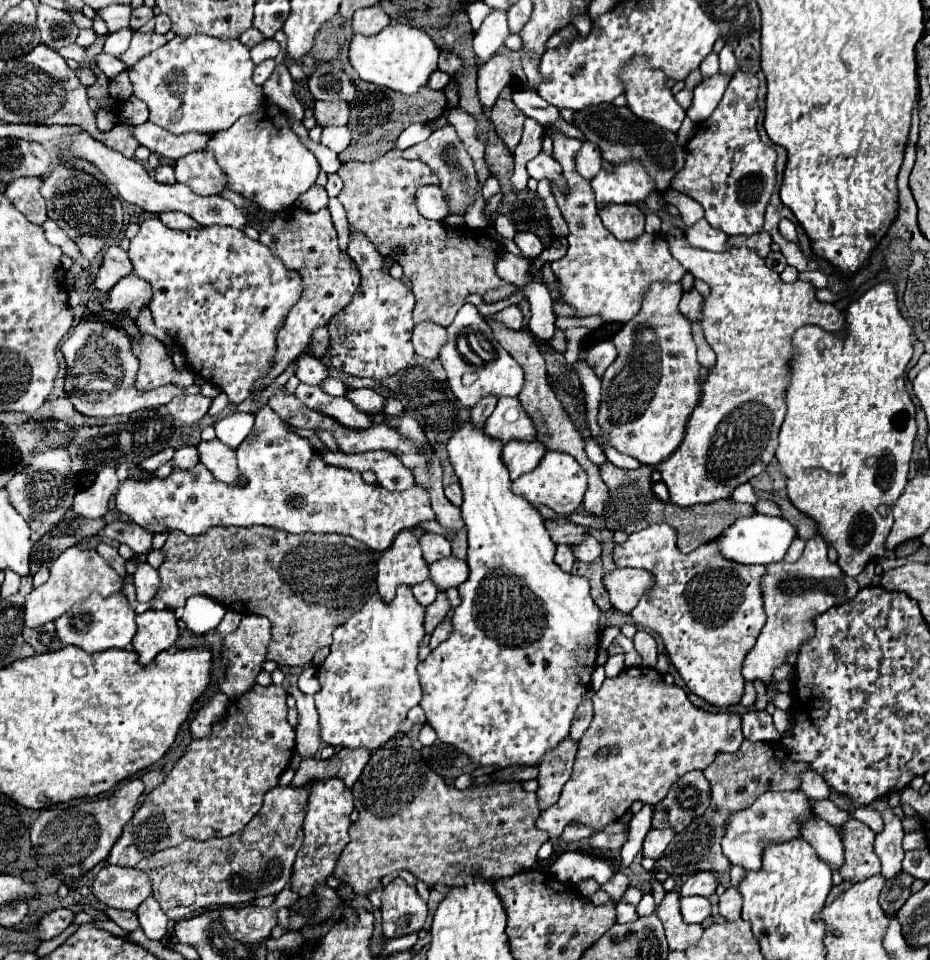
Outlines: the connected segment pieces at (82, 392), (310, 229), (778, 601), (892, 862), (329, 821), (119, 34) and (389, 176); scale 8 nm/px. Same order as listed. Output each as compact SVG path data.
M96 318L82 320L72 336L68 336L60 346L66 358L66 378L64 378L64 392L70 398L72 406L84 416L108 418L118 414L132 414L144 408L156 408L168 404L170 398L182 394L200 393L196 384L183 389L177 386L163 386L148 392L138 392L134 388L134 378L138 372L138 360L130 350L128 334L122 328L114 328L108 322L100 322Z
M288 208L270 222L268 230L260 234L260 242L266 244L274 256L282 260L286 268L302 276L302 298L292 306L282 330L276 340L276 354L272 358L272 368L256 382L254 396L278 378L290 362L294 362L310 344L314 328L326 326L328 320L348 306L356 288L360 284L360 274L348 254L340 252L338 236L330 218L330 212L324 208L320 212L306 212L300 208Z
M816 534L806 542L802 556L788 564L788 562L772 562L766 566L766 574L762 576L762 598L764 598L764 612L766 624L754 644L754 648L744 658L742 676L746 680L772 680L772 672L776 666L786 662L788 652L798 652L802 642L810 638L814 632L814 618L832 606L840 606L858 594L860 586L854 578L846 576L834 562L826 556L828 546Z
M882 798L882 802L874 802L874 806L870 808L876 808L880 810L882 818L884 818L884 830L880 834L876 834L876 842L874 842L874 850L878 854L878 858L882 860L882 876L884 878L894 878L900 870L902 870L902 860L904 860L904 850L902 850L902 836L904 836L904 830L902 830L902 824L900 824L900 818L892 814L892 808L888 804L888 800Z
M322 778L312 782L310 800L304 818L304 844L298 850L292 874L292 886L300 896L308 896L316 884L324 884L324 880L332 874L338 854L348 844L348 828L350 828L350 812L354 810L352 792L344 786L340 778Z
M120 28L112 34L108 34L106 44L104 44L104 52L112 54L112 56L120 56L128 48L130 38L132 38L132 28Z
M394 148L374 162L346 162L340 166L338 176L344 182L344 188L338 196L338 200L346 208L350 230L366 234L366 238L376 246L376 250L382 256L390 256L394 250L398 250L396 262L404 268L404 276L412 282L412 292L416 296L416 308L414 308L416 324L434 322L440 326L450 326L456 312L464 306L466 296L480 294L484 298L484 302L494 304L516 292L516 286L512 282L502 282L502 278L496 274L494 266L502 252L502 246L498 240L490 238L488 232L484 232L484 230L472 230L468 226L450 228L450 226L444 226L442 222L426 220L418 212L418 208L416 208L418 188L422 188L426 184L440 184L438 176L424 162L406 160L402 156L402 150Z

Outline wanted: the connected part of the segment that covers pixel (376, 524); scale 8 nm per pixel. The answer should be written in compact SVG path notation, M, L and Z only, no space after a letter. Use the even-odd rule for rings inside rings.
M262 406L256 412L256 430L258 436L252 442L242 442L238 446L238 468L248 478L248 484L224 484L218 482L204 464L196 464L190 470L172 470L166 478L152 480L124 480L116 494L116 508L130 518L130 522L150 530L150 532L172 532L182 530L188 536L202 534L210 526L252 526L264 524L280 528L292 534L302 532L336 532L358 538L372 550L384 552L394 542L396 534L402 530L416 528L420 522L436 520L436 514L430 506L428 490L414 486L404 492L390 492L378 484L366 484L358 472L326 466L316 450L310 450L306 438L290 432L286 424L270 406Z

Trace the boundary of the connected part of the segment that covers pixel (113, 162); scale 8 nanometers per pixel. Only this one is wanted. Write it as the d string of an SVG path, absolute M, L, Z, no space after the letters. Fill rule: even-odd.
M80 134L76 138L62 138L62 142L68 142L68 148L80 156L80 158L86 158L88 162L96 164L102 174L108 178L108 182L116 188L116 192L128 202L128 204L136 204L148 212L154 212L154 214L162 214L162 212L184 212L188 214L190 218L194 218L200 226L212 226L212 224L224 224L224 226L234 226L234 228L240 228L244 230L246 224L248 224L248 218L246 218L246 212L236 208L230 200L222 198L222 196L198 196L192 192L190 186L186 184L160 184L156 182L140 162L132 160L132 158L126 158L122 156L120 152L104 146L102 142L94 140L90 134Z

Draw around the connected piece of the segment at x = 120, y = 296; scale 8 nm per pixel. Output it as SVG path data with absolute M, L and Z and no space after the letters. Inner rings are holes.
M130 274L128 278L122 278L114 284L114 288L108 292L108 298L102 304L102 310L110 312L124 312L130 318L136 318L140 310L148 308L152 300L152 288L150 282L140 278L138 274Z

